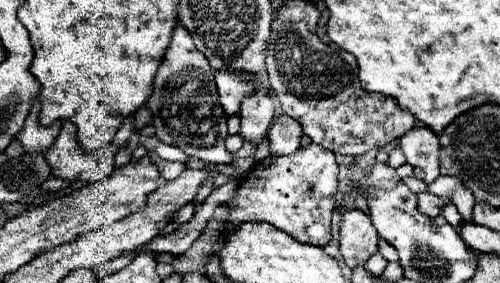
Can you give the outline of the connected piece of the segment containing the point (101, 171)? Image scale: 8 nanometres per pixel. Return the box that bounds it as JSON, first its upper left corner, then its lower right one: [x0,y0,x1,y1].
[46,118,134,182]

